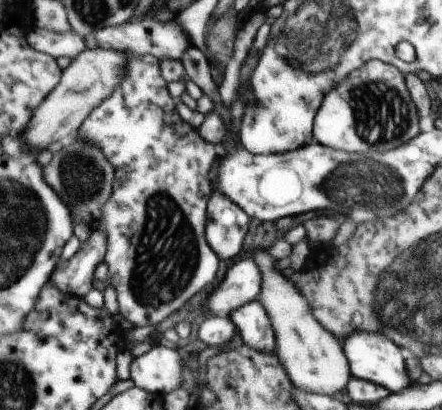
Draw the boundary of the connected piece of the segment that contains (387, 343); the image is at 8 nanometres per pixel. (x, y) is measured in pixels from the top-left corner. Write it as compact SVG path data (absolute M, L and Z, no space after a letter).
M354 332L340 342L342 352L348 359L350 374L361 381L373 382L386 389L389 394L402 393L413 384L406 372L402 349L398 348L389 338L380 333Z

